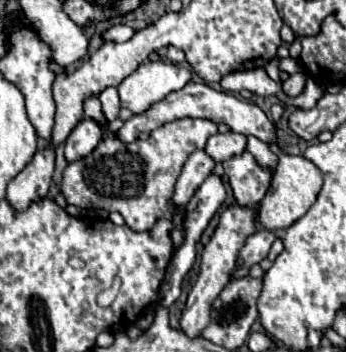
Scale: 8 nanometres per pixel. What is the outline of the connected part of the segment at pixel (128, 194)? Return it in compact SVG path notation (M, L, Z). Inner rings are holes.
M177 119L173 123L167 123L165 127L151 131L147 141L137 139L129 145L117 141L113 133L105 133L103 141L91 155L67 165L67 169L63 171L61 193L65 195L69 205L75 205L79 209L97 207L105 211L117 211L123 215L129 227L133 227L135 231L147 231L157 219L171 219L171 195L181 175L183 163L193 151L203 149L209 135L215 133L217 125L209 119Z

